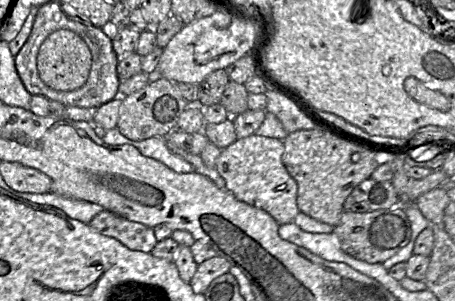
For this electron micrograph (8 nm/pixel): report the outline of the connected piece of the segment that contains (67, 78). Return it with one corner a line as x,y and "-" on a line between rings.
59,29
41,44
37,56
38,73
42,81
57,91
73,91
87,81
92,65
91,51
86,42
75,32

